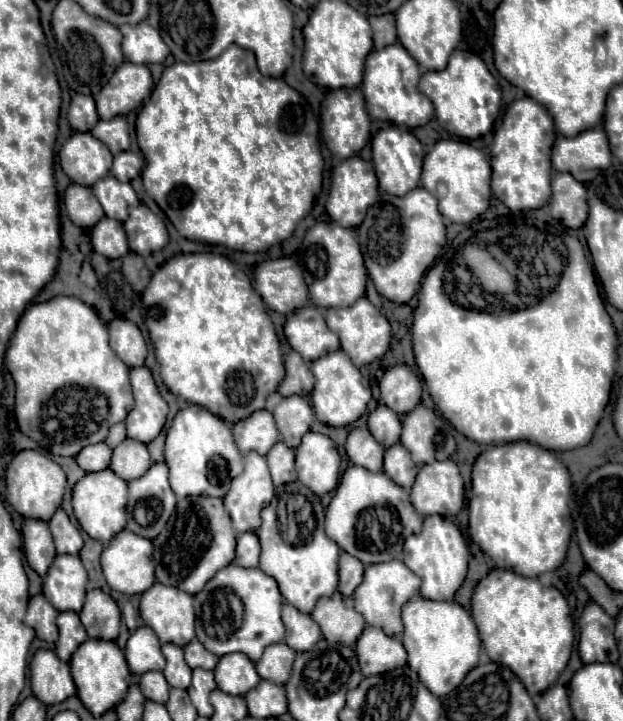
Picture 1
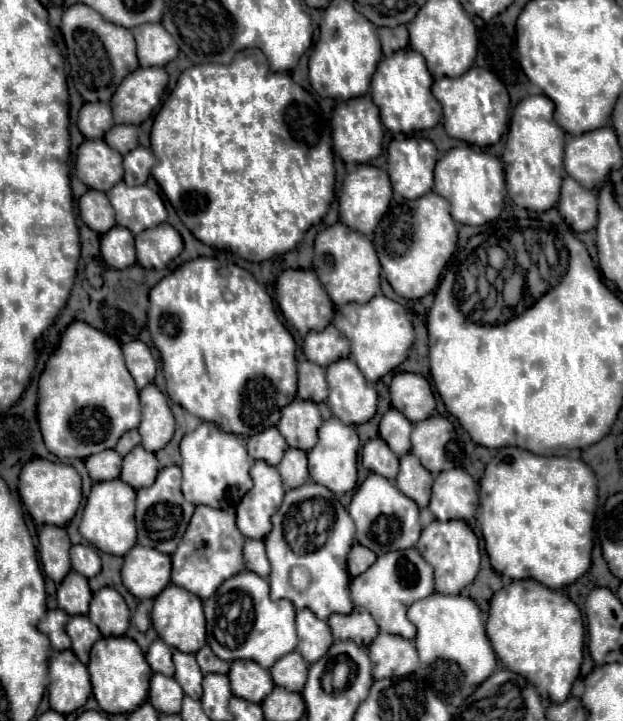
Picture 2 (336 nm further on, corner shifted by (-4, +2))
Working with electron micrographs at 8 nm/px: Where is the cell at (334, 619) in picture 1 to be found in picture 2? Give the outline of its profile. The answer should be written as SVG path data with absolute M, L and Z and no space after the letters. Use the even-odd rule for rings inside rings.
M354 608L352 614L334 614L328 624L336 640L352 640L362 648L368 648L378 634L376 620L364 608Z

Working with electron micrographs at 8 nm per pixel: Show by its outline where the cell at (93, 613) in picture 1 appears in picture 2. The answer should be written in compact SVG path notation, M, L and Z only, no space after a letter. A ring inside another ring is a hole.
M114 588L94 592L88 618L100 628L102 636L124 636L130 624L130 610Z

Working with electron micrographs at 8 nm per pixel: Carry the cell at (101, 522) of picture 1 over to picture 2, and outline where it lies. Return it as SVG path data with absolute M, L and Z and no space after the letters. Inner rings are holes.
M108 480L94 484L80 522L80 534L90 544L94 544L98 550L114 554L114 556L126 556L126 552L136 544L136 522L134 522L134 496L136 490L128 484L122 484L122 480Z

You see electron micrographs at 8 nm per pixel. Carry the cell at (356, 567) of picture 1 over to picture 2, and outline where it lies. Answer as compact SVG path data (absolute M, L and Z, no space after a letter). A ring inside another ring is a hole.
M354 544L352 550L350 550L350 556L348 556L348 572L352 578L360 576L362 572L366 572L366 568L370 568L370 564L374 564L376 560L376 554L366 548L366 546L360 546L360 544Z

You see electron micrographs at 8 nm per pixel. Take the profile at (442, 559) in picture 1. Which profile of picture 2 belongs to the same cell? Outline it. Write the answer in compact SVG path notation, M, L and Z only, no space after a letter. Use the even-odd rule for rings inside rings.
M434 520L422 530L416 548L422 552L424 560L434 568L434 586L436 592L440 594L460 594L460 590L474 580L480 568L478 538L464 520L448 520L448 522Z

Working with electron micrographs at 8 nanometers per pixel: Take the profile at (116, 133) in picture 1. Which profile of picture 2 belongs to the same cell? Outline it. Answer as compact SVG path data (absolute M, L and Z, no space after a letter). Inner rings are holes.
M132 124L114 126L110 132L106 132L104 140L106 140L106 144L110 144L110 148L118 150L124 156L126 152L130 152L138 146L138 128Z

